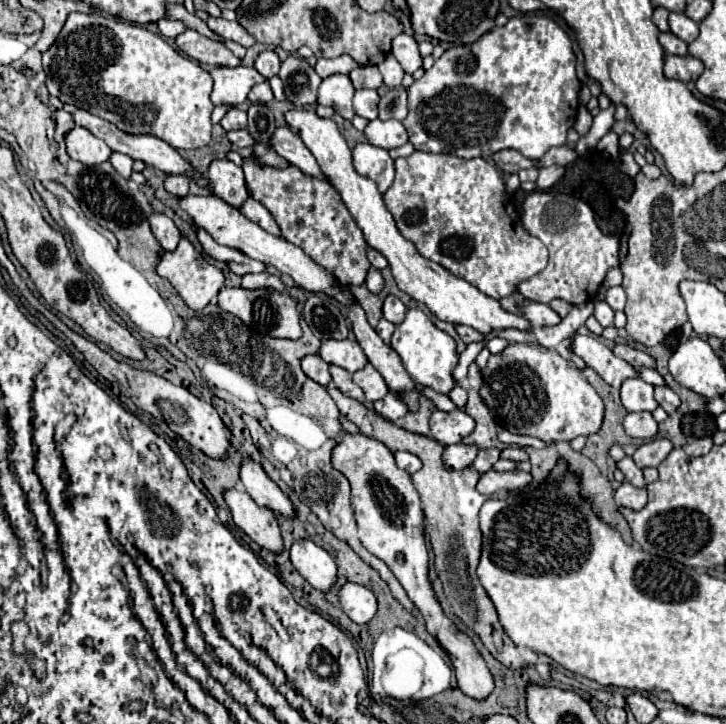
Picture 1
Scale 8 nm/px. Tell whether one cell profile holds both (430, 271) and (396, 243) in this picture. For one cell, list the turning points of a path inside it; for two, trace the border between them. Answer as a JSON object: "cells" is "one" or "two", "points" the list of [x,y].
{"cells":"one","points":[[408,263]]}

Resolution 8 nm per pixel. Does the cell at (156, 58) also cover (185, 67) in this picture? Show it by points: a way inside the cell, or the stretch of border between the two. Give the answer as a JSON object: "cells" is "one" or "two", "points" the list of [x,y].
{"cells":"one","points":[[166,74]]}

